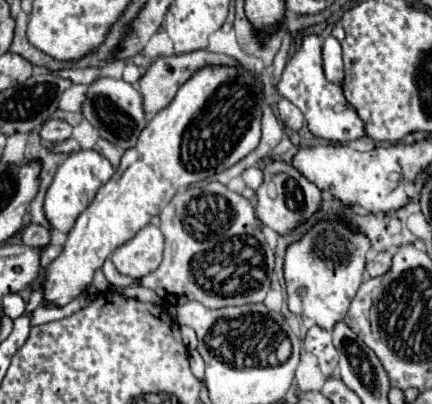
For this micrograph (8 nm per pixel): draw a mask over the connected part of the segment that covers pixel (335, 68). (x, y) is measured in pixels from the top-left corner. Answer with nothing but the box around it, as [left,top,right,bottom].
[322,36,344,84]

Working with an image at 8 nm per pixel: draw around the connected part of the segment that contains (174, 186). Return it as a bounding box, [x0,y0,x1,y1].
[44,64,262,306]

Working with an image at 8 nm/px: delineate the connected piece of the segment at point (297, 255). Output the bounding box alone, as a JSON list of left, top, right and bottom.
[284,218,368,330]

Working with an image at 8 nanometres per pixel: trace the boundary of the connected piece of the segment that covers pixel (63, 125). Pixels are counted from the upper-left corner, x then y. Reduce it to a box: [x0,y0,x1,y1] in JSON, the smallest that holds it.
[40,120,72,144]

